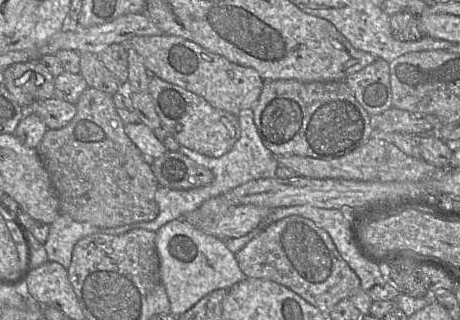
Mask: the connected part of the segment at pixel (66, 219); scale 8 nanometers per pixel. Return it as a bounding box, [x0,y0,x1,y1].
[44,215,102,269]

